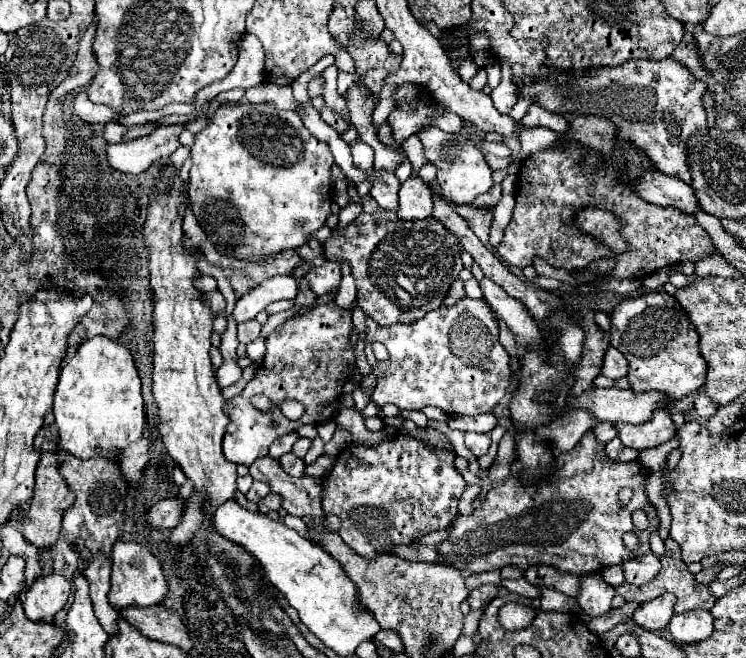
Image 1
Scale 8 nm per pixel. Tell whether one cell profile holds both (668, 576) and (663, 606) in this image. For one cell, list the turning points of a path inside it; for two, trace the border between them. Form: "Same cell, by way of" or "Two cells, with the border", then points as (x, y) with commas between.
Two cells, with the border (640, 605), (643, 602), (653, 600), (657, 596), (662, 596), (664, 593), (669, 593), (677, 598), (674, 613)

